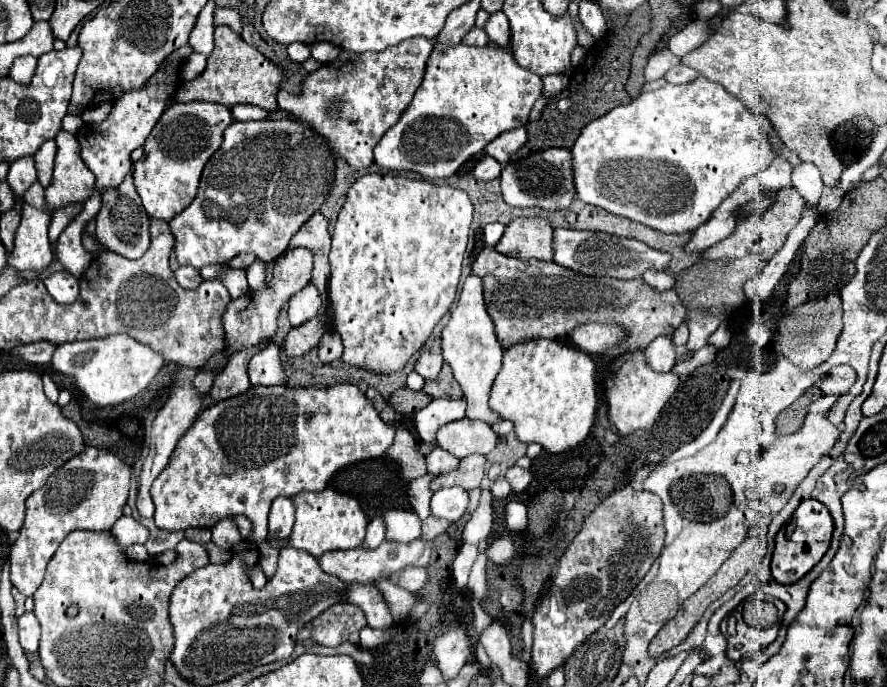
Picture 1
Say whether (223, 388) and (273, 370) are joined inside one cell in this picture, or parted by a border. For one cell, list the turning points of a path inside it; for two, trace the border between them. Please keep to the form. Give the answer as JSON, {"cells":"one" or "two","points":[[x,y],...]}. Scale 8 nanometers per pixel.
{"cells":"two","points":[[252,387],[248,375],[248,365],[251,361],[251,358],[254,356],[254,353],[257,353],[259,350],[262,350],[265,344]]}

